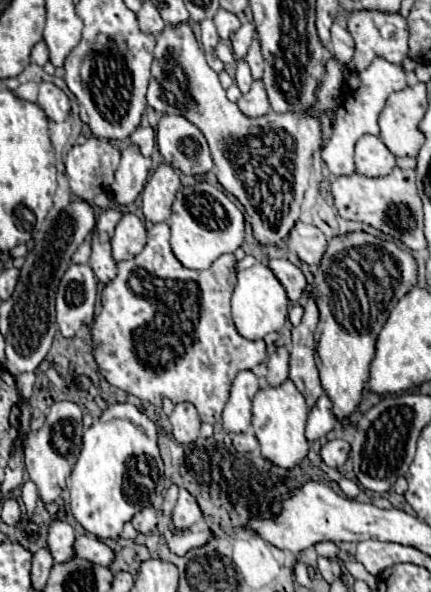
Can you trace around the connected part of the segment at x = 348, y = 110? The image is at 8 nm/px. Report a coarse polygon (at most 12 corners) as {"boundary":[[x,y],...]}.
{"boundary":[[376,58],[354,72],[322,150],[332,176],[354,174],[354,144],[380,134],[392,92],[406,88],[400,64]]}

